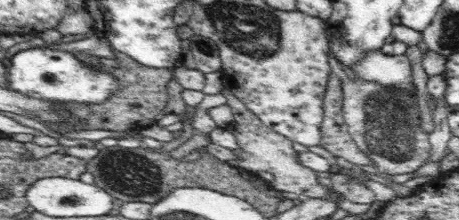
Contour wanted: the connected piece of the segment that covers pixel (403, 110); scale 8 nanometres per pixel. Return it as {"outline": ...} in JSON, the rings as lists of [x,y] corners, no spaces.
{"outline":[[[332,52],[329,53],[329,56],[332,73],[337,75],[342,82],[342,111],[348,131],[356,145],[372,161],[374,167],[381,172],[391,174],[391,176],[395,174],[409,174],[410,172],[415,173],[429,158],[426,154],[431,149],[428,133],[423,131],[420,125],[415,90],[408,92],[408,90],[402,90],[402,88],[381,86],[380,84],[363,80],[355,76],[351,68],[345,68],[345,65],[341,65],[341,62],[337,61],[337,57]]]}

